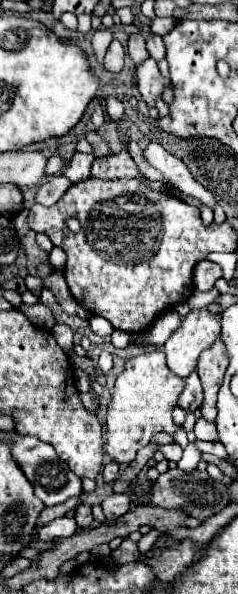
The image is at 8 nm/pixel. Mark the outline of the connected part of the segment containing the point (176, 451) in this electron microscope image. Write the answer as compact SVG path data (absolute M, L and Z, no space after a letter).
M172 443L172 445L160 445L160 451L164 453L164 457L166 457L168 461L174 461L174 463L178 463L180 457L182 457L182 447L180 447L178 443Z

